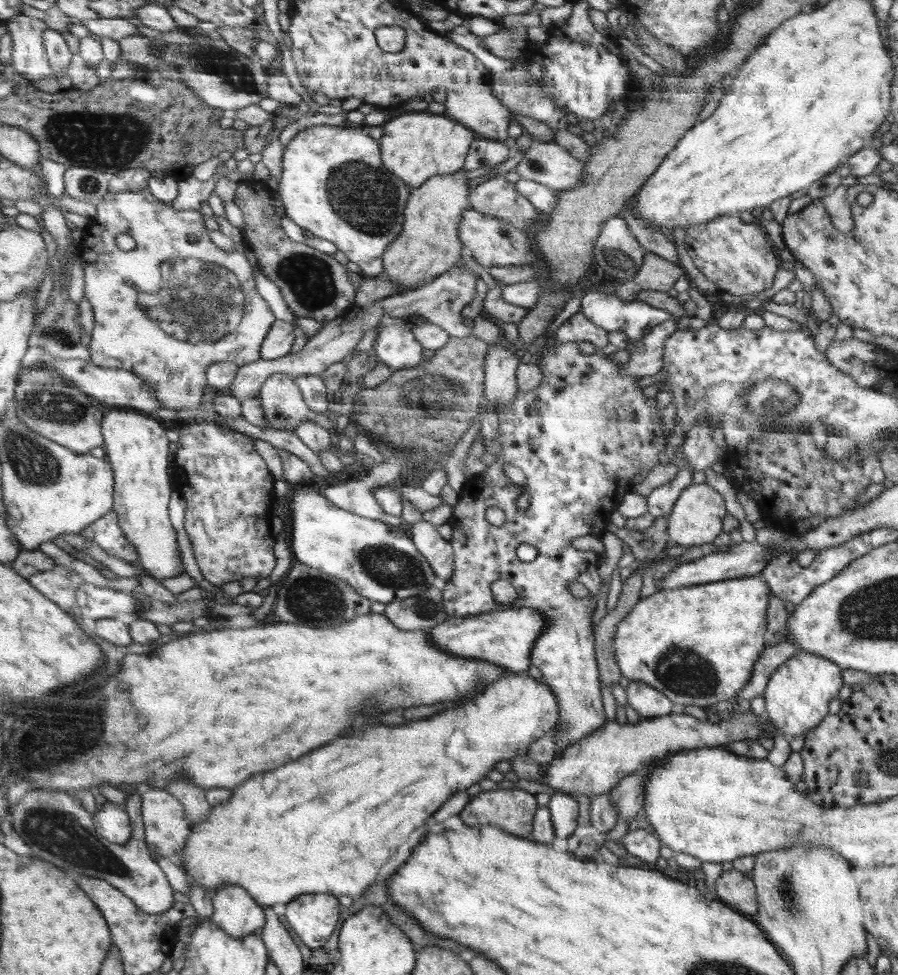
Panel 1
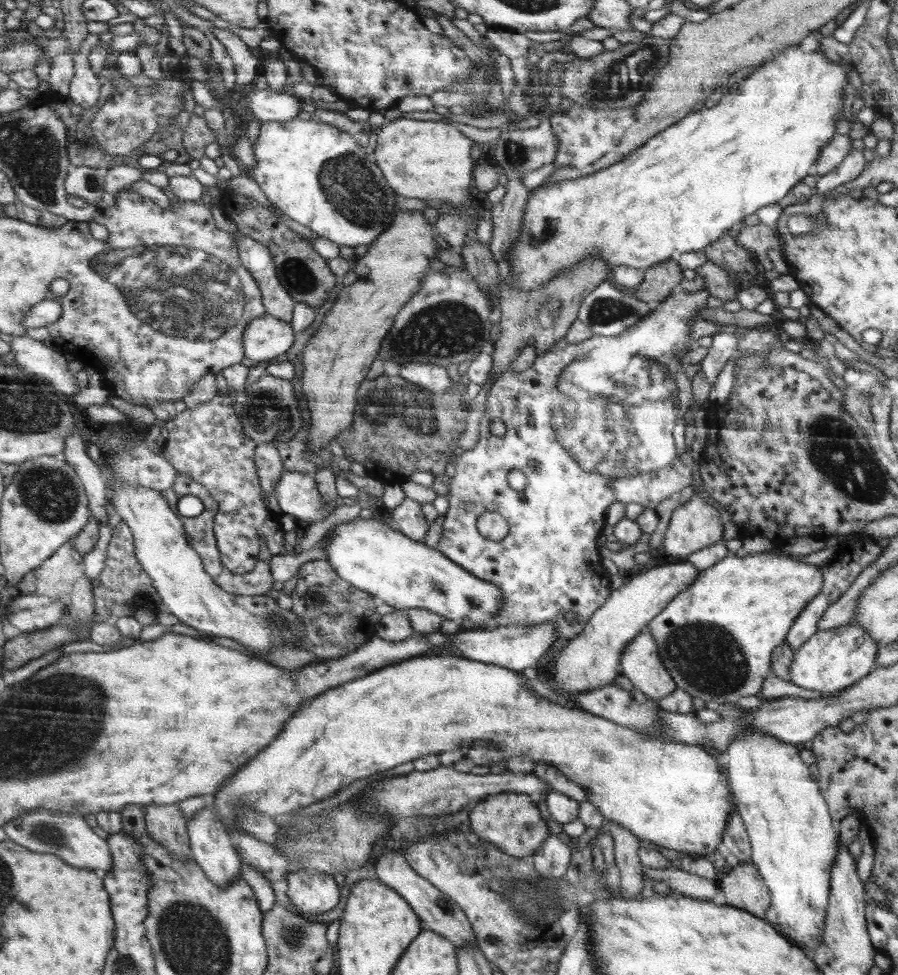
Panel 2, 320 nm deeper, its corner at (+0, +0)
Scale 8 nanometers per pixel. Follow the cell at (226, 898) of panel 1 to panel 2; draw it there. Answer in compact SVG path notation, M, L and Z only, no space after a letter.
M204 807L192 817L187 824L189 843L191 848L191 858L196 861L207 873L208 878L219 887L229 885L241 872L241 860L237 850L227 835L227 830L219 816L210 807Z

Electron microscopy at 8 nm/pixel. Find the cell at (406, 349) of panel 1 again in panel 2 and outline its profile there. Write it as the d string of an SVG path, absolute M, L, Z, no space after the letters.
M404 364L399 367L399 375L431 394L444 394L454 383L444 366L434 364Z

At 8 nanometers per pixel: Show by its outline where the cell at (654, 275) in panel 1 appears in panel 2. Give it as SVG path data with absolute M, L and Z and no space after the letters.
M674 259L651 266L644 271L645 276L636 288L635 297L650 302L670 296L674 290L680 288L680 283L684 280L682 272L678 261Z

